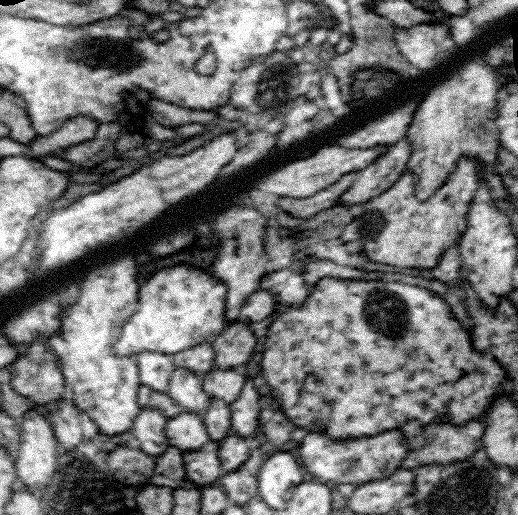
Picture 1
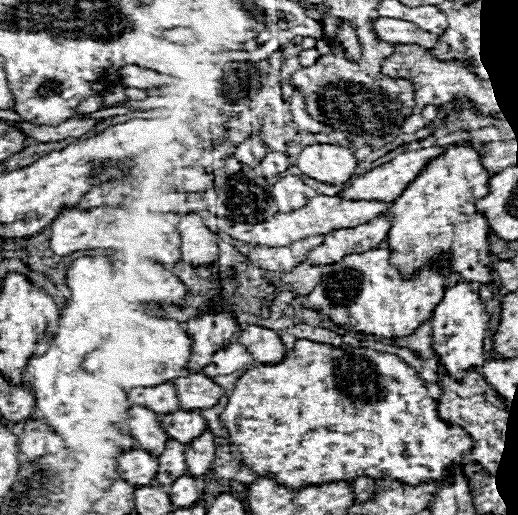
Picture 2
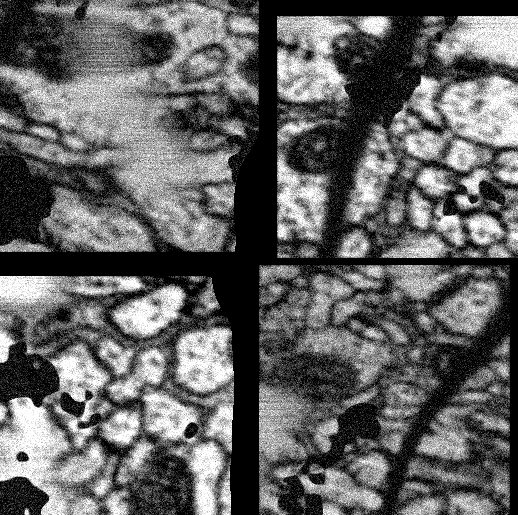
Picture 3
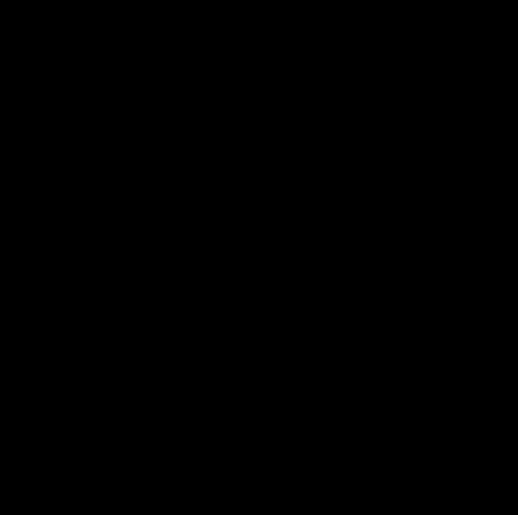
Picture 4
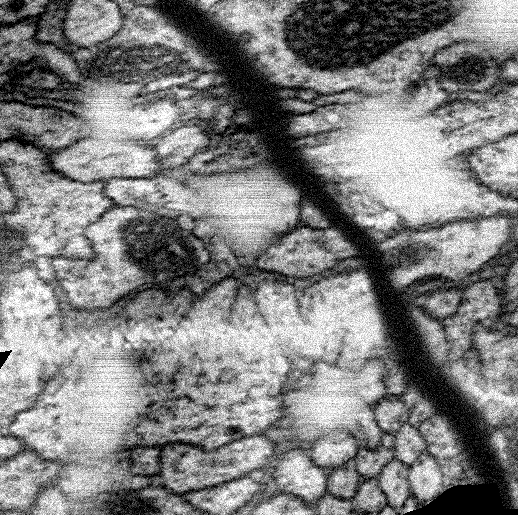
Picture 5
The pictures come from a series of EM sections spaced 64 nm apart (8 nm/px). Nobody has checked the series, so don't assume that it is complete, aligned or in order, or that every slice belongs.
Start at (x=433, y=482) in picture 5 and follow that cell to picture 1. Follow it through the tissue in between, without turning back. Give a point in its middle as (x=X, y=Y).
(x=154, y=502)

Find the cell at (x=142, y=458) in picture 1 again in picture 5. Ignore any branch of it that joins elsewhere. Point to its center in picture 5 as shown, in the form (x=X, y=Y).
(x=444, y=439)

